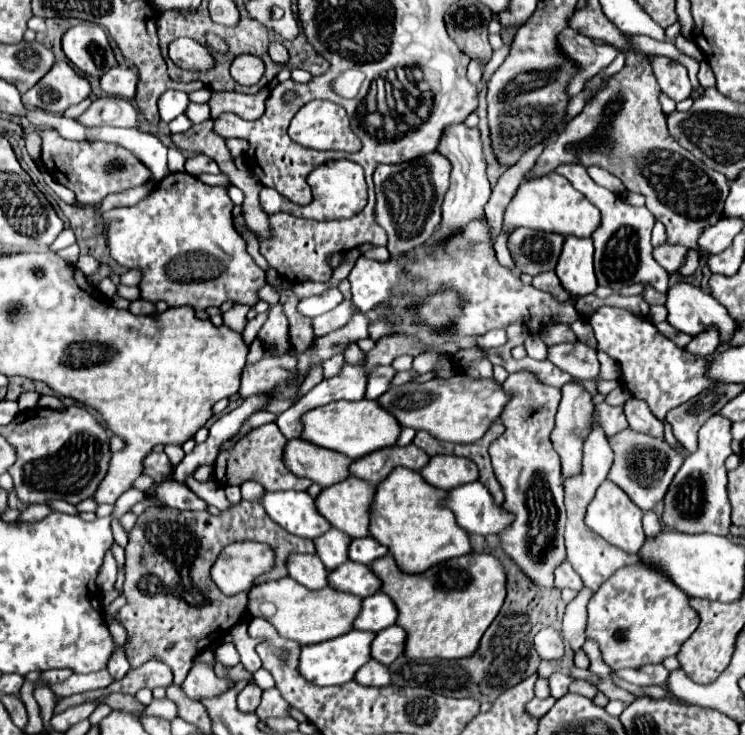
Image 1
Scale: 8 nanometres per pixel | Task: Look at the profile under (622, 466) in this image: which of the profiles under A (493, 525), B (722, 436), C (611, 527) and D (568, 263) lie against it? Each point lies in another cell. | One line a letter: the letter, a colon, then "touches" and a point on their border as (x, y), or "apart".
A: apart
B: touches (673, 477)
C: touches (626, 494)
D: apart

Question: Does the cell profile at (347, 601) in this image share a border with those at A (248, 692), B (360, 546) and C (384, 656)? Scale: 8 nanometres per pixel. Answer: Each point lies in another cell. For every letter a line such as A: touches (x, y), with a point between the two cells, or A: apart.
A: apart
B: apart
C: apart

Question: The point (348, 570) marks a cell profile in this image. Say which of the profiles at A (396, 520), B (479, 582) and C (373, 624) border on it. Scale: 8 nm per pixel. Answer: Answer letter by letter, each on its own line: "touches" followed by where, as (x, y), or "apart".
A: apart
B: touches (377, 576)
C: touches (372, 594)

